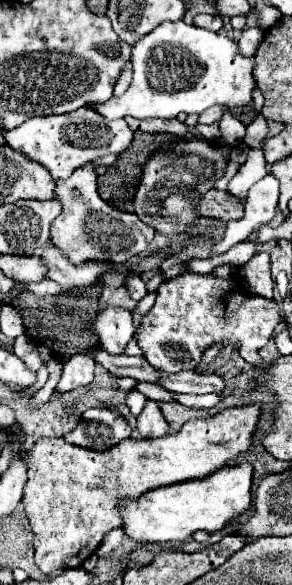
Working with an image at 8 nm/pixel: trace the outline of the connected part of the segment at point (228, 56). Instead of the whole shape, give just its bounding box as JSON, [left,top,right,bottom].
[96,21,256,119]

